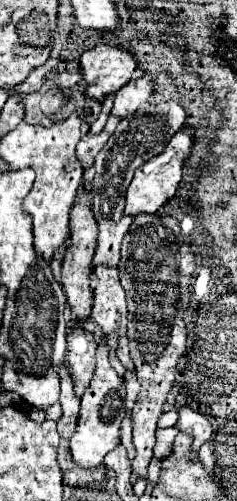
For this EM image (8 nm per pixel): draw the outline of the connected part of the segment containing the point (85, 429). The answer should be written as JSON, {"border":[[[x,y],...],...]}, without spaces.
{"border":[[[103,341],[97,347],[97,369],[93,373],[93,379],[87,387],[87,391],[81,397],[81,413],[77,431],[71,437],[71,453],[73,461],[81,467],[99,467],[103,463],[103,457],[113,451],[121,441],[121,421],[125,415],[125,385],[123,379],[117,375],[117,371],[109,363],[109,347]]]}

